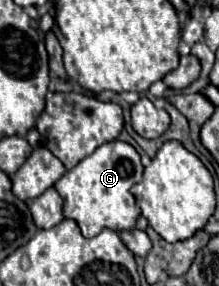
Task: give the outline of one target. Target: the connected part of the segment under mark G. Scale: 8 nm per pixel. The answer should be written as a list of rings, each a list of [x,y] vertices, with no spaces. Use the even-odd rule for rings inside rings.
[[[111,140],[101,144],[91,156],[87,156],[75,168],[65,172],[63,178],[55,182],[55,190],[63,198],[63,216],[73,218],[85,238],[93,238],[105,228],[115,232],[135,228],[141,210],[135,204],[131,188],[141,182],[141,178],[143,164],[137,150],[127,142]]]

